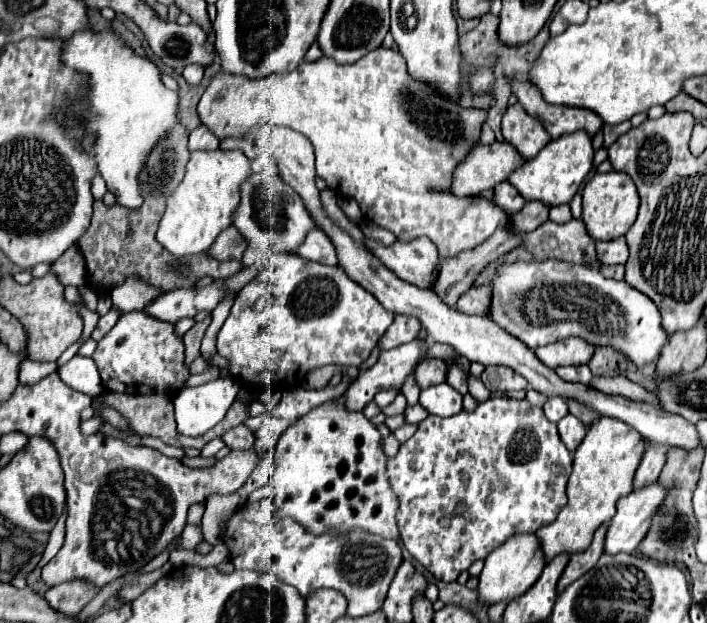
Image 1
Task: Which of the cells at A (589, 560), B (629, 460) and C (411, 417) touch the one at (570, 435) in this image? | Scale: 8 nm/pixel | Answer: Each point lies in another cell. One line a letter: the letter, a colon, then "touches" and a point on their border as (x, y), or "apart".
A: apart
B: touches (581, 440)
C: apart

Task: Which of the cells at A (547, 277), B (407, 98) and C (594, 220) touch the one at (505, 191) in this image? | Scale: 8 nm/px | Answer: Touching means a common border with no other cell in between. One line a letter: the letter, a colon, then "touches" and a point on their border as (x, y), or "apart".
A: apart
B: touches (499, 207)
C: apart

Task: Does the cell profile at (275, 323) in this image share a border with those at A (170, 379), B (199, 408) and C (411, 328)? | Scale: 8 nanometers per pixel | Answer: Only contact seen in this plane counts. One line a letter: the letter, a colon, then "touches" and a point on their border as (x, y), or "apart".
A: apart
B: touches (235, 378)
C: touches (387, 330)

